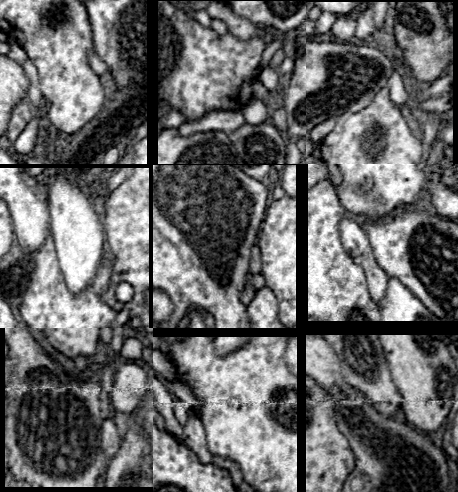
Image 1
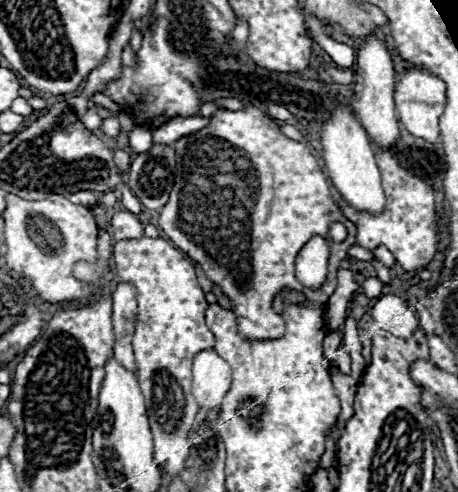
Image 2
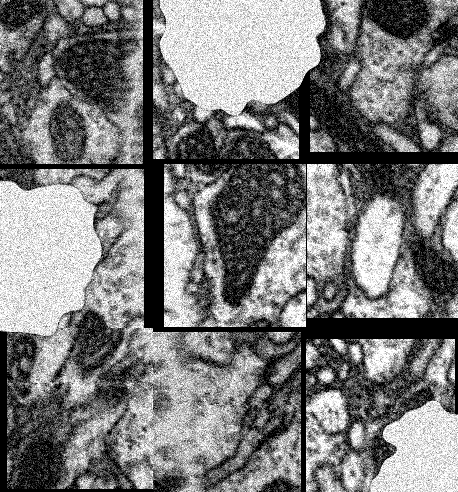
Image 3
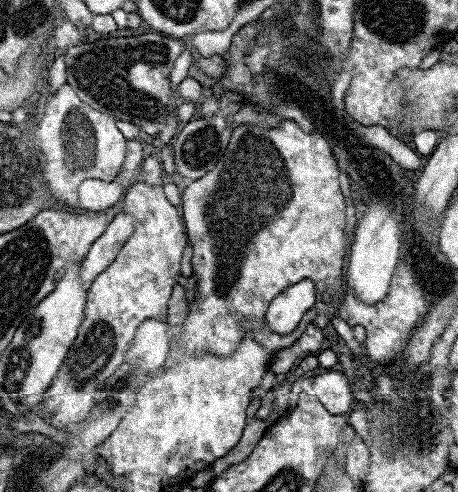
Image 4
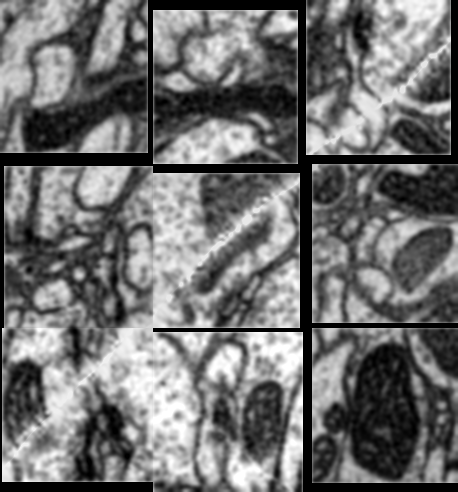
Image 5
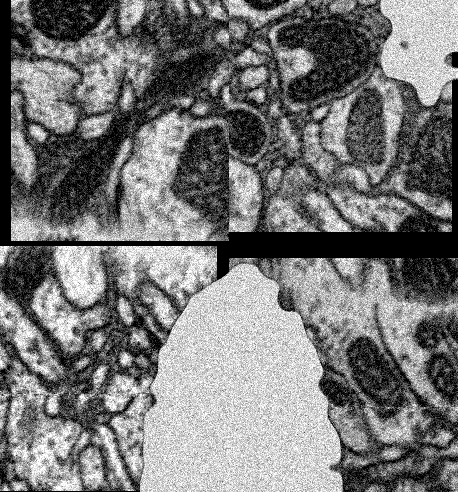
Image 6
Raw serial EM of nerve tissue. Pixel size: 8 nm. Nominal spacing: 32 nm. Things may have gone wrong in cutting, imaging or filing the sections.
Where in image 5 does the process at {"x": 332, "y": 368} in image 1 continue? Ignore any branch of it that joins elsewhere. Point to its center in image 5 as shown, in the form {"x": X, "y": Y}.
{"x": 226, "y": 359}

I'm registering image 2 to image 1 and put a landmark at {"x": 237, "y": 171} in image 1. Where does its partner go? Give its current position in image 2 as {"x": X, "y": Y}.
{"x": 174, "y": 191}

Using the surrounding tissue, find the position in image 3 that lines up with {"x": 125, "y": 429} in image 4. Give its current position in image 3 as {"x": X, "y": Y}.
{"x": 131, "y": 418}

